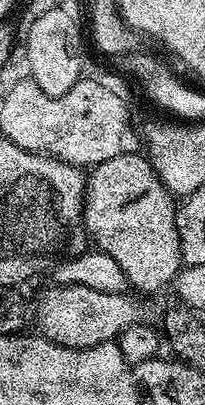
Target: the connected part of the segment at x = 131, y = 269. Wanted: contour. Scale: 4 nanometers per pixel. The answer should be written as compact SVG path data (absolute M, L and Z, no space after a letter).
M144 154L116 155L88 172L85 184L85 234L92 246L107 253L123 269L134 292L168 288L181 270L178 204L159 181Z

